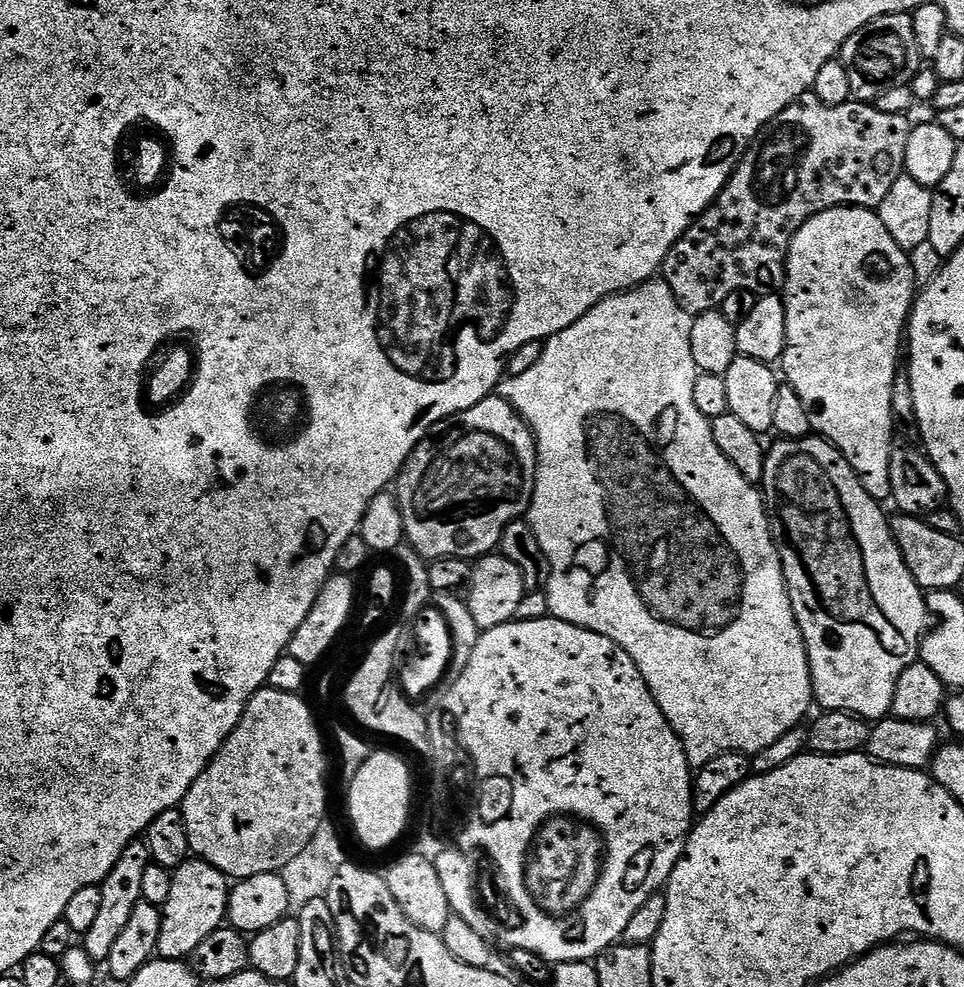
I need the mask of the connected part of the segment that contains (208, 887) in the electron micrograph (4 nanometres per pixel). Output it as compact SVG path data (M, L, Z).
M189 858L172 872L170 898L162 906L162 930L158 930L156 956L161 960L187 961L198 946L214 930L218 930L228 914L229 877L213 864L199 858Z

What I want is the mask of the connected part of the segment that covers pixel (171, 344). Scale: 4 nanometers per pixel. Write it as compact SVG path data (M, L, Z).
M180 328L180 332L160 336L156 348L148 352L148 360L140 364L140 380L136 380L136 404L140 407L140 416L147 420L164 420L164 416L176 412L176 408L192 396L196 380L200 380L200 364L204 364L204 348L200 348L200 336L196 336L192 328Z

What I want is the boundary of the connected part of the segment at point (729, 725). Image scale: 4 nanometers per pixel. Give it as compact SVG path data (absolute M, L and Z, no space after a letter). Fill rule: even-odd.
M649 282L640 284L634 290L617 292L615 296L598 302L595 308L590 309L588 315L583 316L578 322L574 322L574 326L570 326L564 332L559 332L555 338L549 339L539 364L530 366L530 370L526 370L526 374L518 374L514 379L501 379L498 392L505 398L512 398L516 392L514 407L525 420L531 423L532 432L538 438L538 490L532 496L532 506L526 513L526 519L538 538L543 559L552 567L552 577L549 578L548 585L546 585L549 613L562 622L570 622L579 628L602 634L614 641L619 648L626 650L626 654L630 654L630 658L634 658L634 666L638 666L654 702L658 702L662 714L668 719L669 726L676 731L677 736L688 742L693 740L696 744L720 744L716 746L723 746L728 750L739 749L745 754L755 754L766 746L770 746L778 738L782 738L782 734L797 727L801 723L800 719L807 714L808 707L813 707L812 671L808 669L808 648L804 644L804 636L800 632L792 603L788 597L788 584L784 581L784 567L780 561L780 551L776 549L776 537L770 527L770 513L766 507L766 501L753 484L746 482L746 478L742 478L742 474L738 474L738 470L734 470L734 466L728 461L726 454L722 454L722 450L718 450L718 442L714 442L712 433L712 421L701 414L698 406L692 404L692 381L694 379L694 365L690 354L692 322L693 317L685 314L678 307L674 294L668 291L667 284L663 282Z

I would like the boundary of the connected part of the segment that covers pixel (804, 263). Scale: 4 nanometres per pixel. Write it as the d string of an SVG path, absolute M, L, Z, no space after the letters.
M855 206L831 208L820 212L817 216L810 217L802 226L802 230L798 230L798 234L794 234L792 244L788 248L788 265L782 289L786 310L786 346L782 357L783 379L796 391L798 398L802 398L802 406L806 406L806 414L810 414L812 432L819 434L848 459L850 466L856 471L856 477L862 482L866 494L870 494L875 500L881 502L887 501L892 495L890 462L894 458L894 452L892 452L894 433L892 431L890 390L894 390L894 374L898 366L898 358L902 355L902 341L906 336L908 317L912 314L912 306L918 295L916 276L912 273L912 264L908 258L910 258L909 253L894 242L889 230L873 209Z

